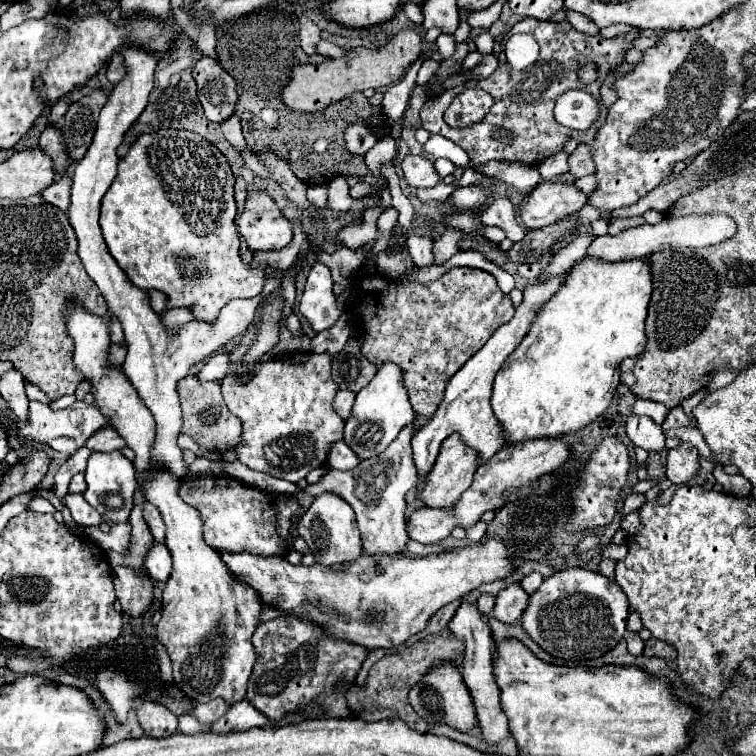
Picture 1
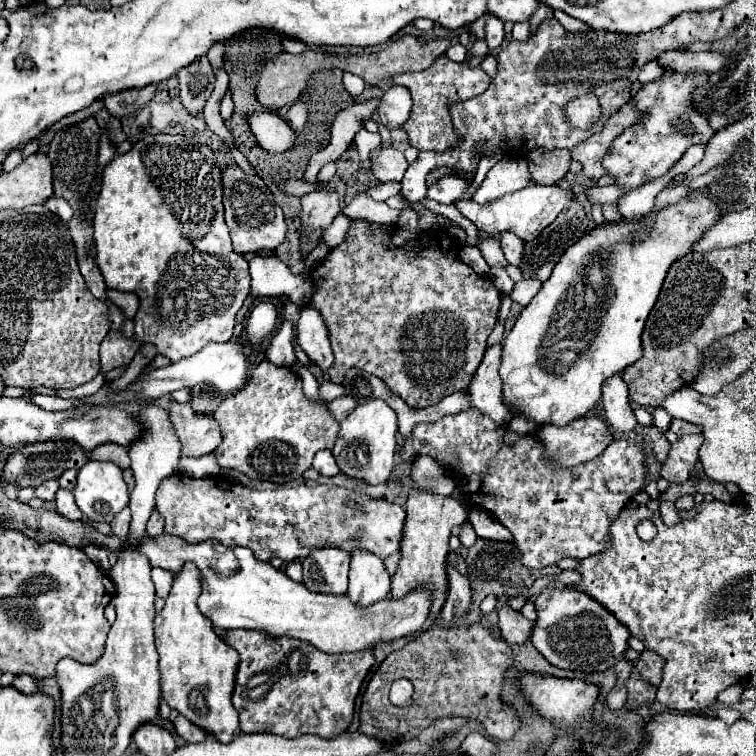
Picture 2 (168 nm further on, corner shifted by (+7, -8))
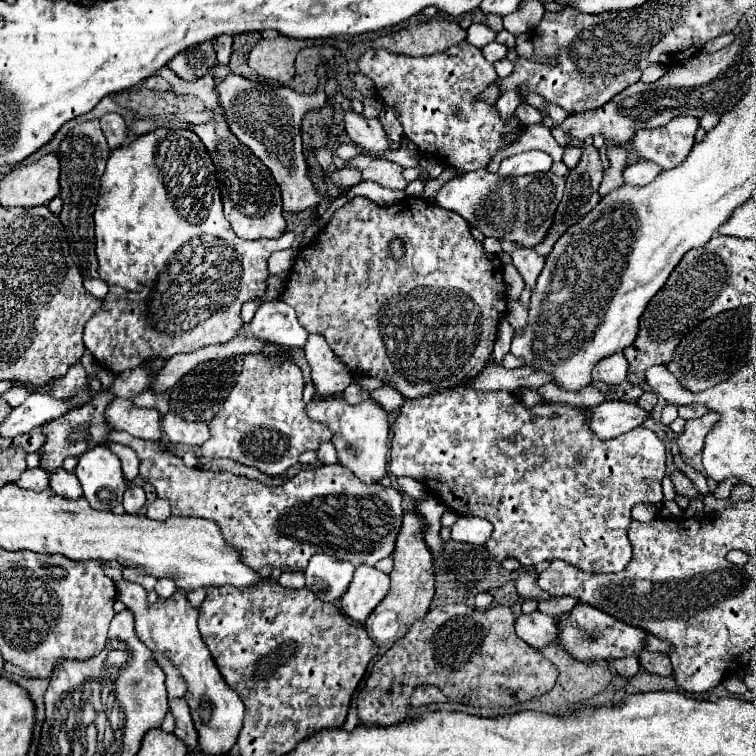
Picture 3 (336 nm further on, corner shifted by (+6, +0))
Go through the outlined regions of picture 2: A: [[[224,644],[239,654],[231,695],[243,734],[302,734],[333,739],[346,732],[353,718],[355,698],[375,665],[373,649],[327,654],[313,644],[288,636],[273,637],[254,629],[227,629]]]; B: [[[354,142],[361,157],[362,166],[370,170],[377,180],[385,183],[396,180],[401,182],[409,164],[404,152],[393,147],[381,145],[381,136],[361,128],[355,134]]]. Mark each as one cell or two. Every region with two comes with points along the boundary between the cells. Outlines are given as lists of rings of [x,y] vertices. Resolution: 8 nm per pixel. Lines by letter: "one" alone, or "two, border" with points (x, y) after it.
A: one
B: two, border (380, 144), (369, 155), (369, 169)

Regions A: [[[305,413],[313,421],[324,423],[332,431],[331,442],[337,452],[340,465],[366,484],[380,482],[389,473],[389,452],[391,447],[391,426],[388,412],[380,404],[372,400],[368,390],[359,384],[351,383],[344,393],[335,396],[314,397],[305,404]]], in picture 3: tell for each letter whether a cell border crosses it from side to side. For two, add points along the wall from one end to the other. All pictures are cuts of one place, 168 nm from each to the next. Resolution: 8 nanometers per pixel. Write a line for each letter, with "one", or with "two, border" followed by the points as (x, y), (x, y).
A: two, border (340, 396), (351, 404), (370, 399)

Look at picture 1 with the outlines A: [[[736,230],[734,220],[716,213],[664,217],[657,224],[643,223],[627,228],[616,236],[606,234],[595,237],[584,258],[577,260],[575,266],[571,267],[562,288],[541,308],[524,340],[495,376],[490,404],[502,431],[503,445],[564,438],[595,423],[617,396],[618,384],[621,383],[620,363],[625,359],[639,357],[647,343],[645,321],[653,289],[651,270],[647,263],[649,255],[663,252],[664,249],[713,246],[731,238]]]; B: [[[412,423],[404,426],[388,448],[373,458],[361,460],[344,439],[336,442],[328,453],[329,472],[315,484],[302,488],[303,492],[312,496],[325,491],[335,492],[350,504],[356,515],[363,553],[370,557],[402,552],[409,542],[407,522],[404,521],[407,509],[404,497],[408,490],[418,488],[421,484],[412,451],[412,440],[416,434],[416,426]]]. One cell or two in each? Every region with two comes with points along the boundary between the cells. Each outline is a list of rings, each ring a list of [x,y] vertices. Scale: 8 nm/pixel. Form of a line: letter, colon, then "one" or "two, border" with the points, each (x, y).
A: two, border (584, 255), (606, 262), (646, 259)
B: two, border (361, 461), (350, 469), (329, 469)

